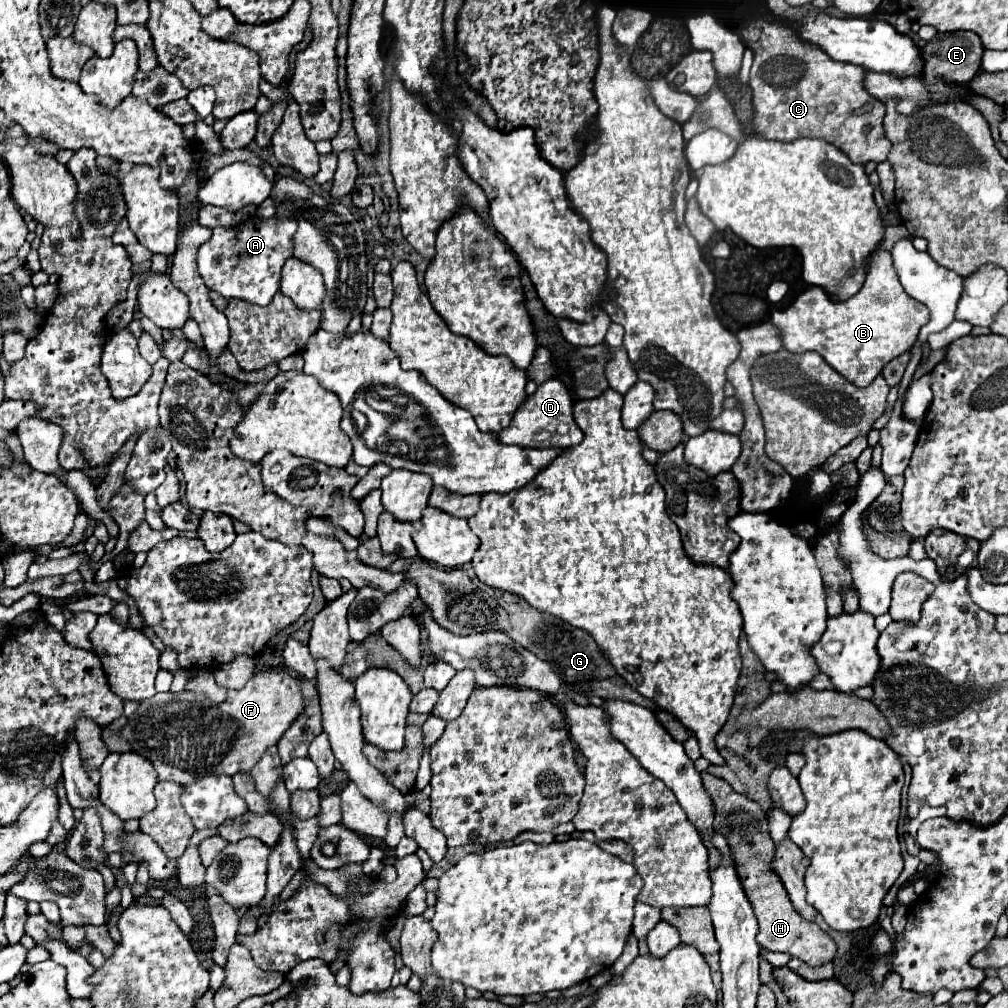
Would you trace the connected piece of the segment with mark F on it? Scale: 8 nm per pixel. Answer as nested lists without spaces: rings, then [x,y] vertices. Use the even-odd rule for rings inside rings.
[[[258,670],[244,688],[228,688],[224,702],[216,704],[206,694],[198,692],[162,692],[152,696],[152,700],[140,702],[138,710],[128,718],[120,736],[132,746],[132,750],[154,764],[158,780],[174,780],[178,784],[194,784],[200,776],[208,774],[228,774],[250,772],[250,768],[260,760],[268,746],[278,744],[280,736],[302,712],[304,698],[300,694],[298,680],[286,670]]]

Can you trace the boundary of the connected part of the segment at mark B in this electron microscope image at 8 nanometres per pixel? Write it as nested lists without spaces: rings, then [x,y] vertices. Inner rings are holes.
[[[878,248],[864,264],[866,280],[848,300],[834,300],[820,286],[810,286],[786,310],[774,310],[770,322],[778,328],[782,346],[788,352],[818,352],[838,374],[856,386],[868,386],[892,358],[910,350],[922,324],[930,320],[924,304],[910,298],[894,268],[888,250]]]

